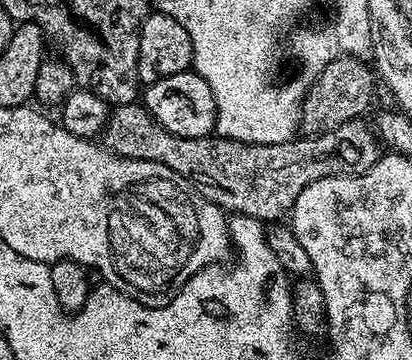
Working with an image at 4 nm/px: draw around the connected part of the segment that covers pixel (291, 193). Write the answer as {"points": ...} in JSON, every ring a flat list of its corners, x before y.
{"points":[[133,102,111,109,108,123,104,125,102,144,118,156,170,166,170,170,178,173,207,200,224,209,225,213,249,216,261,222,276,222,281,219,279,216,286,215,299,202,300,195,308,192,310,182,335,176,357,176,376,165,382,155,382,144,373,125,366,121,364,118,351,120,338,126,338,130,330,130,321,136,293,138,281,144,247,144,241,140,228,140,224,136,182,138,178,134,170,134,170,130,157,122,143,103]]}

